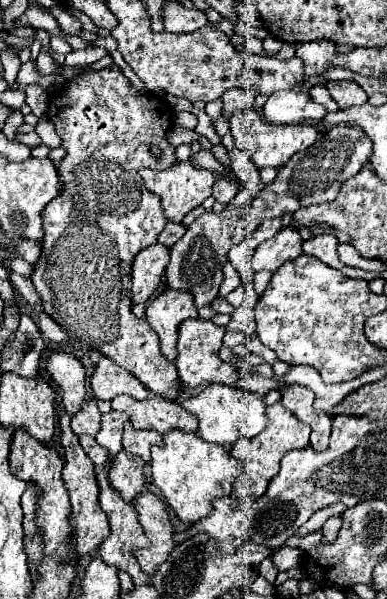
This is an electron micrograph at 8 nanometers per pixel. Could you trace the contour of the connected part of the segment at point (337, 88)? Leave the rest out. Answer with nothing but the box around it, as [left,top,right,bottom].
[327,82,369,108]

